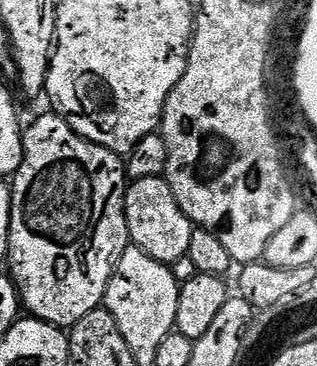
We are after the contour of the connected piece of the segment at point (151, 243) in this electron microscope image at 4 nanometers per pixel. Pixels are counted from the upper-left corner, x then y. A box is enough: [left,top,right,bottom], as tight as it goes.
[124,176,194,264]

